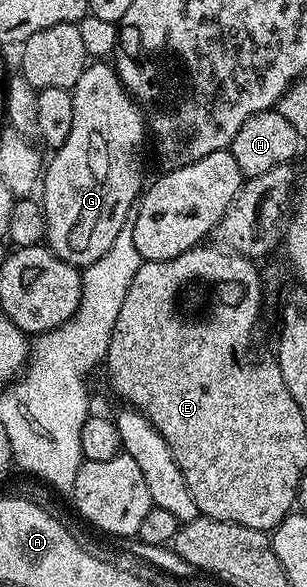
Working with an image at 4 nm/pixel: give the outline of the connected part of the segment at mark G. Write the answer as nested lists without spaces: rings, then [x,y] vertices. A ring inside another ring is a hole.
[[[89,63],[82,78],[70,89],[74,102],[74,122],[70,125],[70,135],[60,148],[51,153],[52,161],[47,161],[42,172],[42,203],[46,218],[46,247],[67,264],[74,264],[83,270],[93,264],[110,246],[114,238],[125,231],[134,205],[145,187],[144,164],[140,161],[140,147],[146,144],[146,116],[139,104],[133,100],[124,83],[118,78],[111,63]]]

